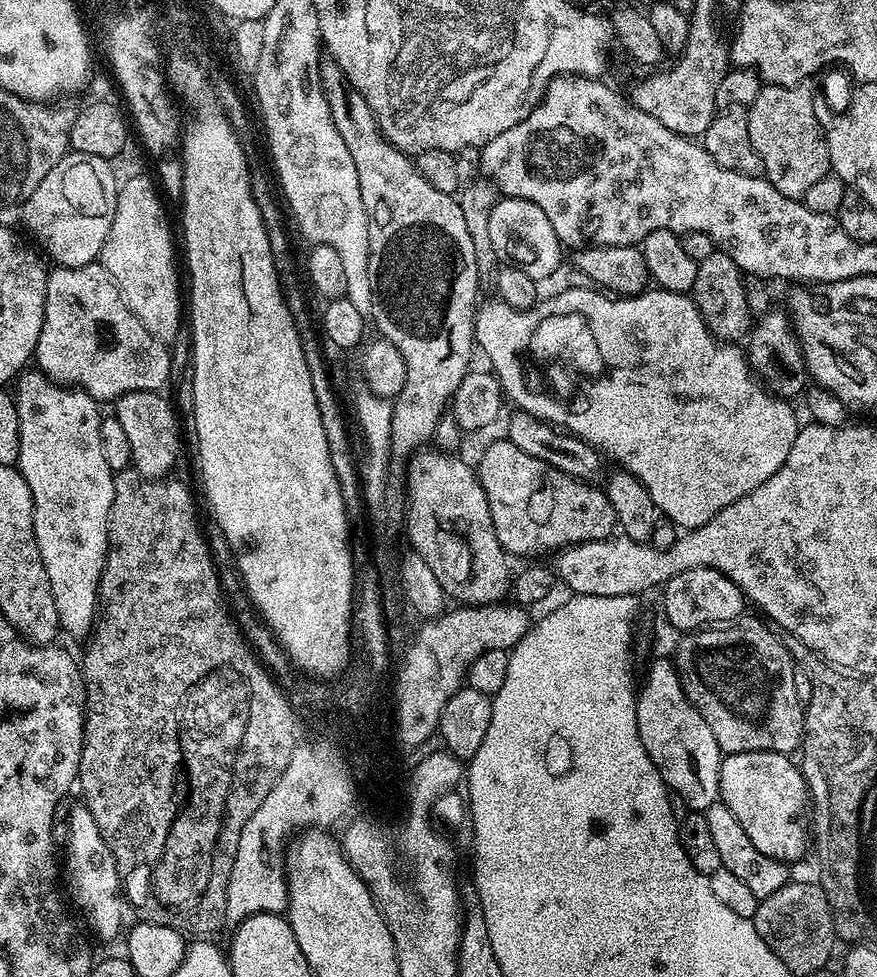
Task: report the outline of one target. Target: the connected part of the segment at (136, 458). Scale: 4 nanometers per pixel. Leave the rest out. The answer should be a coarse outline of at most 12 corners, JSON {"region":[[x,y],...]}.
{"region":[[159,391],[127,392],[114,414],[132,464],[164,478],[180,456],[180,432]]}

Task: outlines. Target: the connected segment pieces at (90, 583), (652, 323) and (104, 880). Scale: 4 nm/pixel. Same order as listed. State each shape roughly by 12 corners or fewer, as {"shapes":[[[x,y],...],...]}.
{"shapes":[[[25,371],[18,471],[61,629],[98,619],[101,405]],[[691,295],[475,309],[503,395],[684,530],[798,423]],[[77,806],[68,825],[68,884],[104,940],[125,927],[116,859]]]}

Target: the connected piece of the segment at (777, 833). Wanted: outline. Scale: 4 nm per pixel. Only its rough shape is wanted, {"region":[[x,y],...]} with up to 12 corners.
{"region":[[733,752],[720,800],[776,860],[808,852],[804,776],[783,752]]}

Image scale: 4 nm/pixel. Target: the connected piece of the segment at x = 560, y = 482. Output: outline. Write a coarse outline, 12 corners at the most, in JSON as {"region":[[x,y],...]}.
{"region":[[503,438],[480,485],[505,552],[609,539],[607,491]]}

